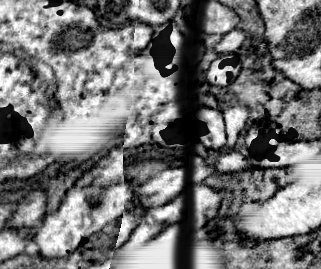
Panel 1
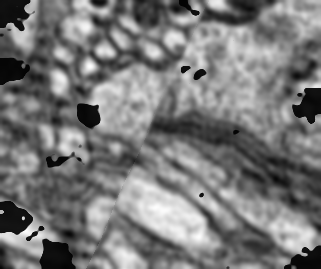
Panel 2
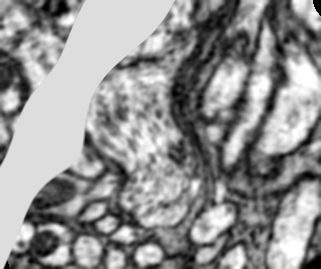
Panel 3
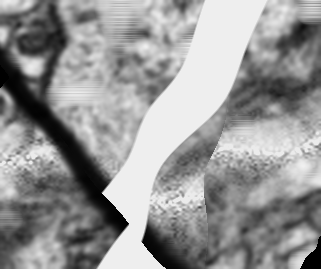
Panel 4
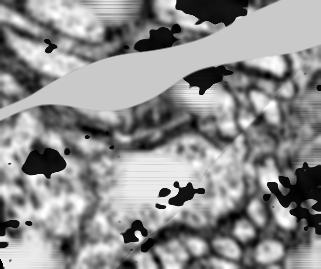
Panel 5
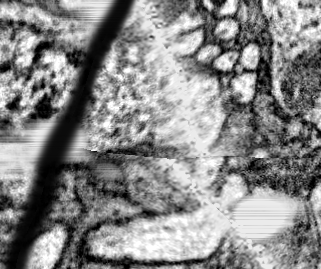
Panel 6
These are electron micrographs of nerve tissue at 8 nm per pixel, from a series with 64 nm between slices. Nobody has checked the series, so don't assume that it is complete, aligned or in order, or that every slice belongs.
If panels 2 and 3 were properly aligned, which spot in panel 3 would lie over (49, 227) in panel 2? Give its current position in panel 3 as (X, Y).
(277, 225)

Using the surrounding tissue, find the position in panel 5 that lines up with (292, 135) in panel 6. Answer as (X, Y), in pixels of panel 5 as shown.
(299, 119)

